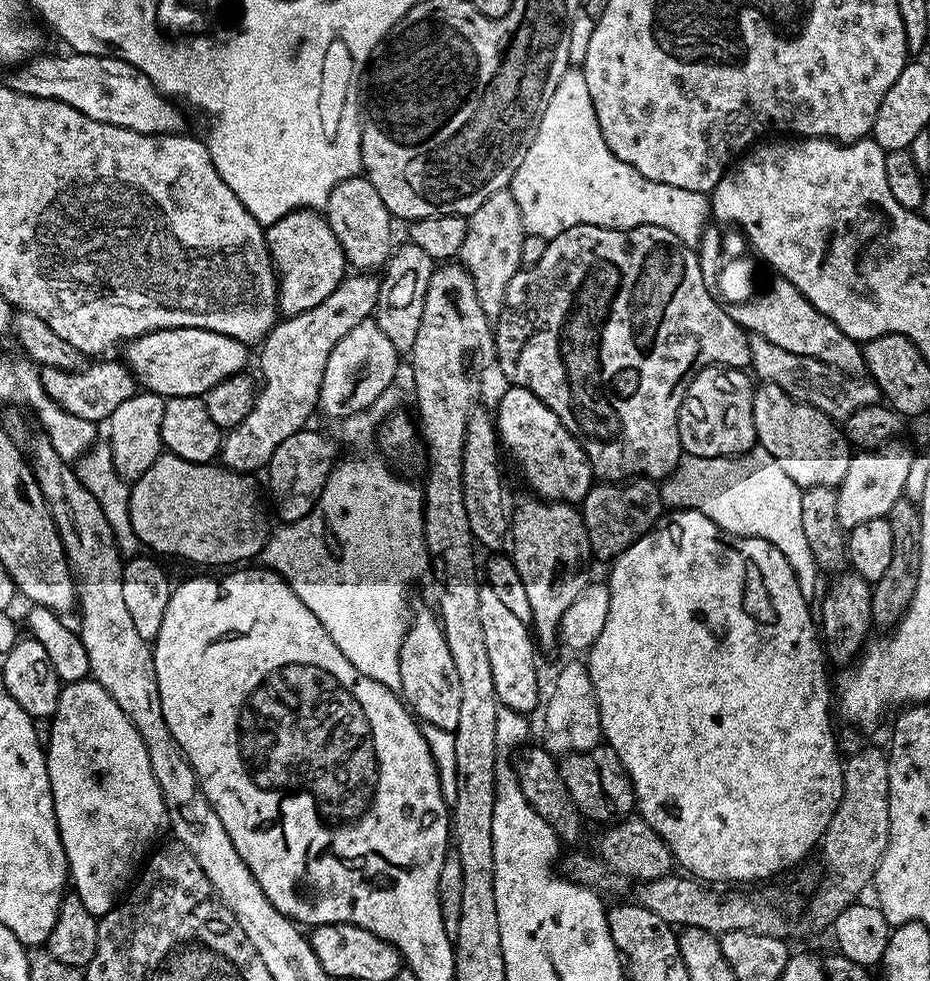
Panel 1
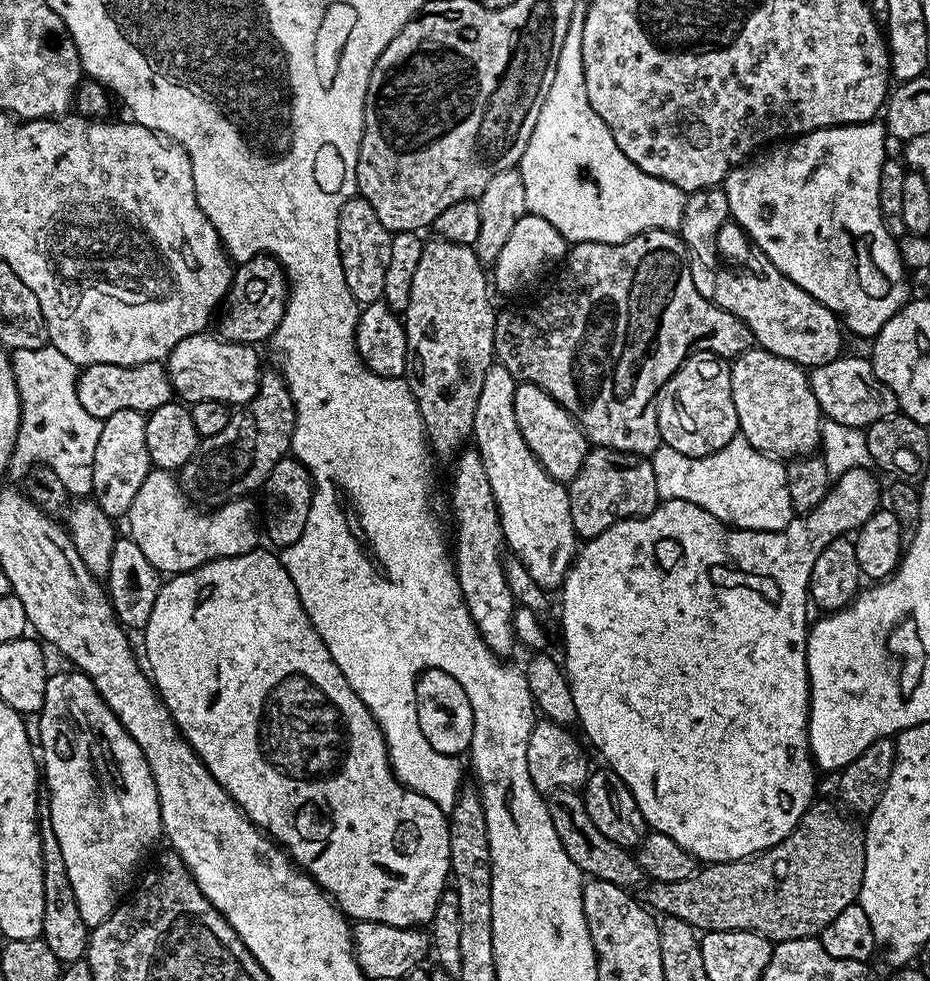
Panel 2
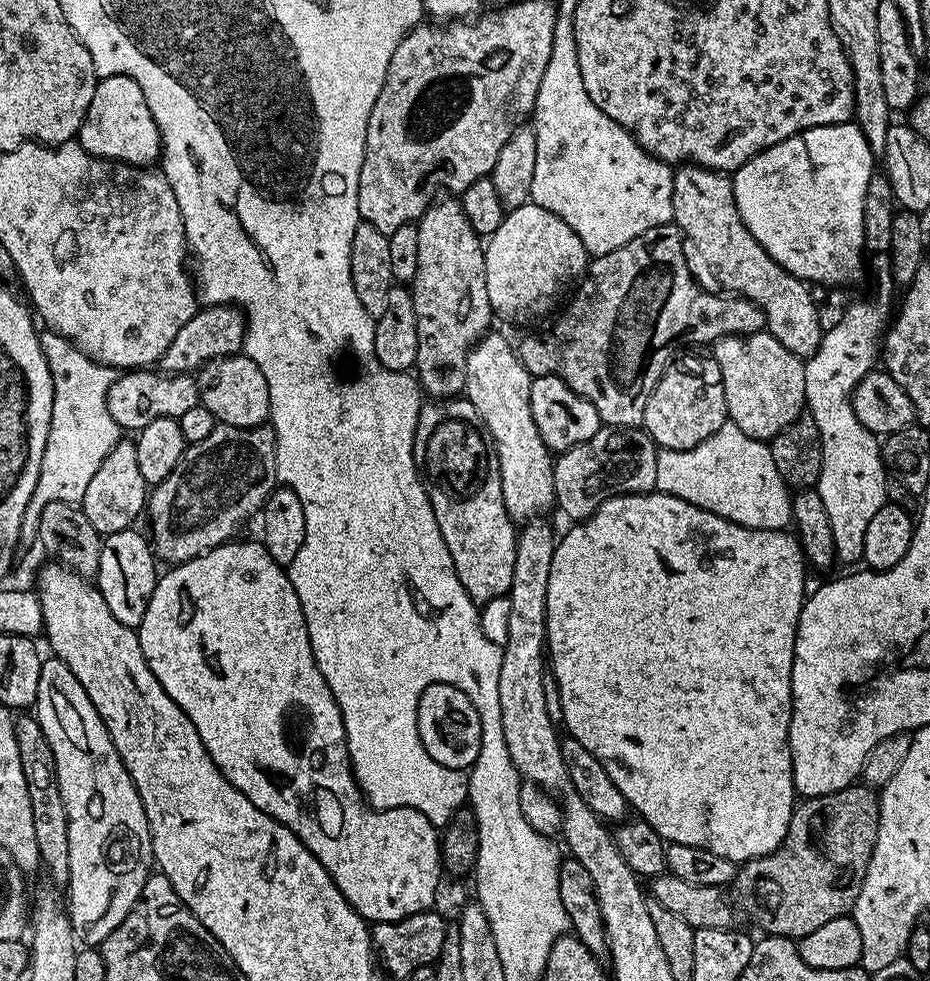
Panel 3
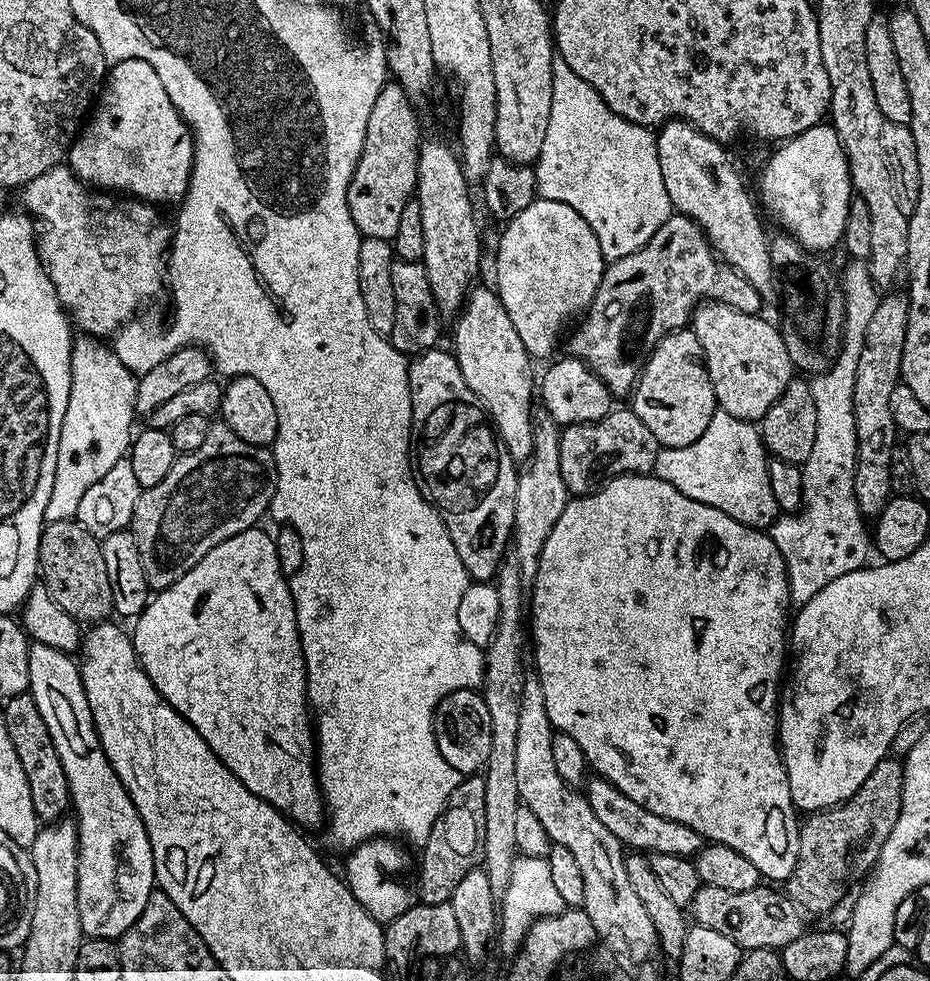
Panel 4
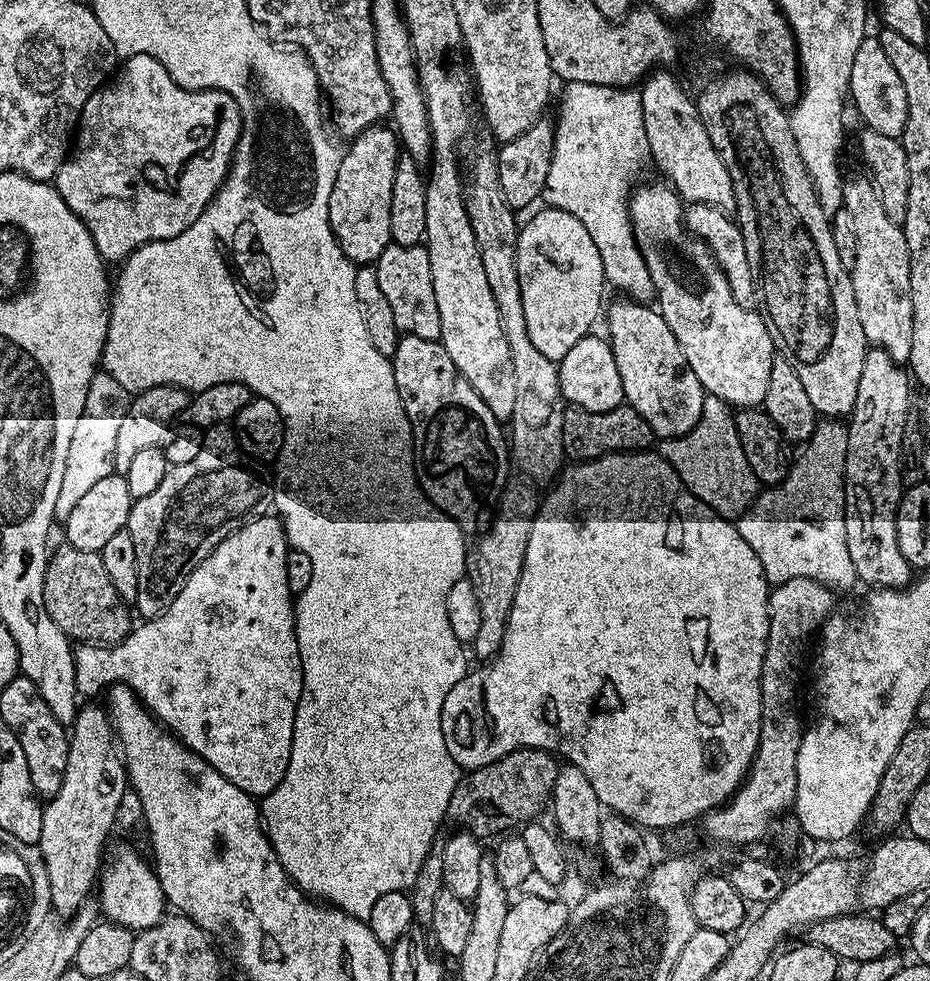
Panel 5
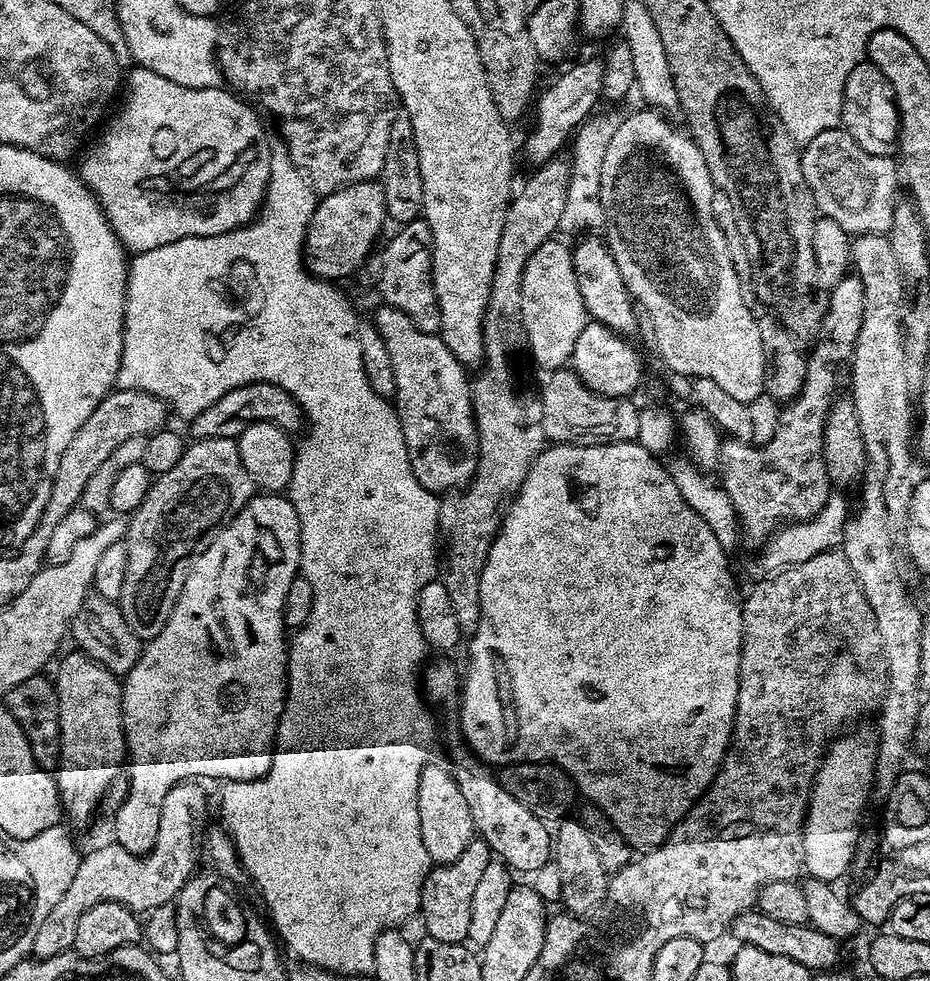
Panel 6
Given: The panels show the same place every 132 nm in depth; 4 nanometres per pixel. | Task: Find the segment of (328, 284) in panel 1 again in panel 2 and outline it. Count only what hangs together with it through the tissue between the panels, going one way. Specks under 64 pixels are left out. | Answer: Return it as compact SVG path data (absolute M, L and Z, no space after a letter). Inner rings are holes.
M255 256L243 261L235 269L232 285L228 288L228 295L225 296L222 311L219 313L219 335L235 344L260 346L263 340L264 343L271 341L278 322L282 322L289 291L289 277L275 256Z

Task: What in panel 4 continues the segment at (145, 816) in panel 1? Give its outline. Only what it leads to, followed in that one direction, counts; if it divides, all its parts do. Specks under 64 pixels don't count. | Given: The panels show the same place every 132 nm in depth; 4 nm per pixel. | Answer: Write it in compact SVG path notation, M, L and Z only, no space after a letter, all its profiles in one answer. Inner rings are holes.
M37 643L31 645L28 661L28 692L46 721L50 738L54 738L54 750L62 758L68 779L70 808L80 839L78 914L82 930L85 937L115 941L142 914L154 891L156 871L150 838L130 794L104 757L77 661L67 652Z

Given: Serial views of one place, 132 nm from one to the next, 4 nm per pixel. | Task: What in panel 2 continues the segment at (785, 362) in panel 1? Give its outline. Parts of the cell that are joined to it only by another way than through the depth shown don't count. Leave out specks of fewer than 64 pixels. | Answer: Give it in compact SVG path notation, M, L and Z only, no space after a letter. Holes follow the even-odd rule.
M842 354L834 362L826 362L826 366L818 366L808 372L808 381L818 398L821 413L842 426L861 430L867 430L882 418L897 415L894 394L890 386L883 384L878 374L874 374L871 359L848 355Z

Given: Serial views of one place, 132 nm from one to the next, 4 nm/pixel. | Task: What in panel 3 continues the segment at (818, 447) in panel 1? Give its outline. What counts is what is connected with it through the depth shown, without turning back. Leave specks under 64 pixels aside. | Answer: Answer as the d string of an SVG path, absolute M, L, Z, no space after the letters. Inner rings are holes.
M765 330L749 336L724 336L714 345L714 359L722 370L728 420L755 440L770 442L786 426L805 415L806 370L804 360L794 355L778 338Z

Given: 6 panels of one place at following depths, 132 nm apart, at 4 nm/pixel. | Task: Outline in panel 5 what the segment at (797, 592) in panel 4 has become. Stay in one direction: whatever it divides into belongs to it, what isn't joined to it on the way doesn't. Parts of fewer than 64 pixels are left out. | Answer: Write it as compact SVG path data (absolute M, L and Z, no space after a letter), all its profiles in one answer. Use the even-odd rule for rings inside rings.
M836 418L821 419L814 434L803 445L804 453L797 460L795 457L789 467L784 483L771 490L761 491L753 500L751 508L735 521L738 534L742 534L750 550L758 554L758 562L762 562L764 577L768 579L769 585L790 582L790 578L808 578L818 584L825 584L827 588L839 590L857 583L854 562L850 562L850 550L846 550L844 463L847 445L847 427Z

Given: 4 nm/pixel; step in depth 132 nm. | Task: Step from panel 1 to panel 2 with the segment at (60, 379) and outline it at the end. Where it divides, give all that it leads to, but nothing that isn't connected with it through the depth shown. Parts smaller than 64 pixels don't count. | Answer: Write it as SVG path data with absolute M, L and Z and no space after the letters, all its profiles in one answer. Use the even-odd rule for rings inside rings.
M159 360L135 364L133 368L117 364L90 364L77 375L76 385L78 402L82 402L87 412L102 422L110 418L110 414L118 414L118 410L138 410L147 414L174 400L167 367Z

